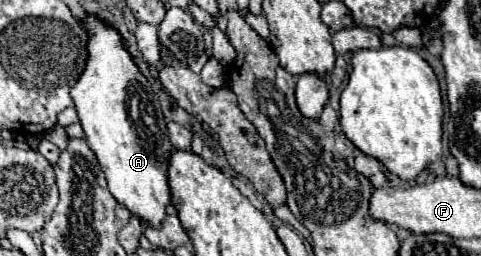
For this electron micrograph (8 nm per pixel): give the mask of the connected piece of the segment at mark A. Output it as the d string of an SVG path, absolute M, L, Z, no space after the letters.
M87 16L83 26L91 34L91 42L87 44L89 58L85 72L71 90L71 98L79 112L87 144L97 156L113 198L151 228L161 228L165 208L171 202L167 166L175 150L167 138L161 106L153 96L151 84L123 48L119 32L93 16Z

